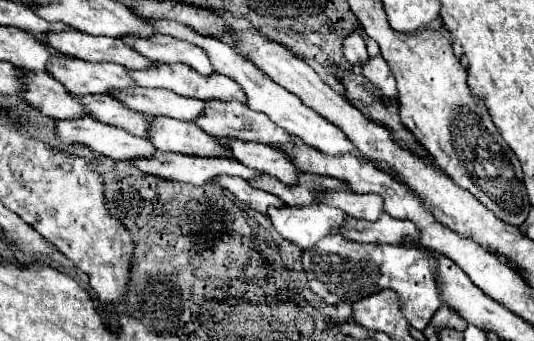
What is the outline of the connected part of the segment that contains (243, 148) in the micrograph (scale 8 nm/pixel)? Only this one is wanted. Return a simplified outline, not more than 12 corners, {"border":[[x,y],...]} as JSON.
{"border":[[225,139],[233,159],[287,185],[299,169],[269,145]]}

